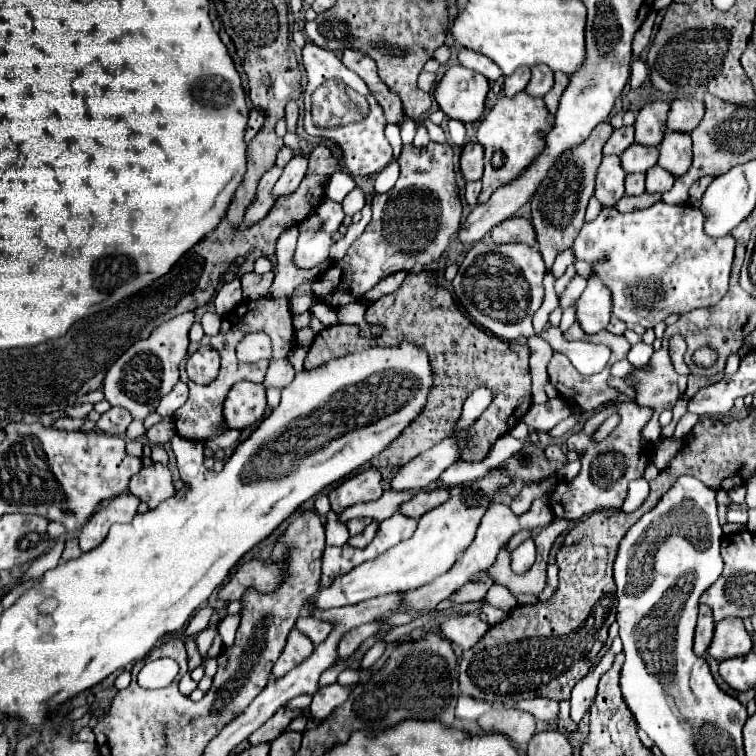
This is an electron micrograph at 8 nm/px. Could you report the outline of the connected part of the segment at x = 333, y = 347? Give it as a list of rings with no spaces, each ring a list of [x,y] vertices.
[[[335,324],[321,330],[305,358],[305,368],[317,368],[331,358],[339,358],[359,350],[359,328],[347,324]]]

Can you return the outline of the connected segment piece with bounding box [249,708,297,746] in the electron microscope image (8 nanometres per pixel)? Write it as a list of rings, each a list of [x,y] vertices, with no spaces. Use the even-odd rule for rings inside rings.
[[[279,708],[279,710],[275,712],[275,716],[271,716],[263,726],[259,726],[259,728],[249,736],[249,744],[257,746],[257,744],[261,744],[261,742],[271,742],[271,740],[275,740],[295,716],[297,716],[297,714],[293,714],[293,710]]]

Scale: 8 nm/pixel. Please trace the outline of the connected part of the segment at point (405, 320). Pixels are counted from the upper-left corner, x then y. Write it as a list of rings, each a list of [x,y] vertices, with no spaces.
[[[431,272],[407,274],[403,284],[377,302],[373,302],[365,312],[365,322],[381,326],[383,332],[373,340],[377,346],[391,346],[401,340],[409,340],[427,350],[433,366],[433,388],[423,412],[407,426],[407,432],[393,440],[371,466],[395,464],[403,466],[409,458],[417,456],[413,450],[429,450],[443,438],[453,434],[453,426],[461,416],[461,406],[465,398],[475,388],[493,390],[493,402],[481,414],[473,426],[473,448],[465,452],[465,460],[481,460],[491,444],[509,432],[531,406],[531,374],[529,374],[529,348],[519,342],[503,342],[495,336],[485,334],[479,326],[467,320],[455,306],[447,288],[437,286]]]

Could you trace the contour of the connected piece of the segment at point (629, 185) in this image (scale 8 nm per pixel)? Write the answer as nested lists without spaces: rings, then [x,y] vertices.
[[[627,174],[625,194],[643,194],[643,192],[645,192],[645,174]]]

